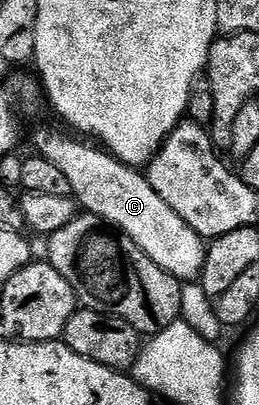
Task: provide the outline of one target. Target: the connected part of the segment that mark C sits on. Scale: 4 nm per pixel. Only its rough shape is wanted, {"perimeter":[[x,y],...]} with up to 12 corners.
{"perimeter":[[57,131],[36,154],[174,279],[207,248],[138,168]]}

